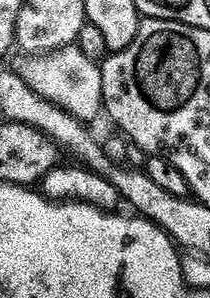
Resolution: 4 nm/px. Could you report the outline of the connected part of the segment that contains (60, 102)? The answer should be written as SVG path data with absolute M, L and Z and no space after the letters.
M68 46L65 50L54 50L51 54L28 56L18 66L18 72L32 88L55 106L60 106L79 122L92 124L99 114L105 113L102 92L102 69L94 59L83 55L79 46Z

